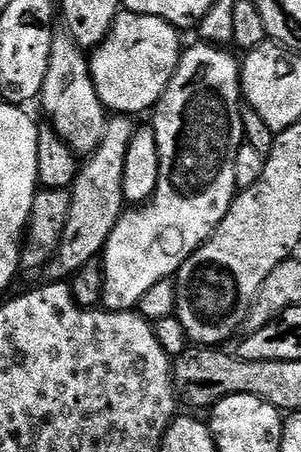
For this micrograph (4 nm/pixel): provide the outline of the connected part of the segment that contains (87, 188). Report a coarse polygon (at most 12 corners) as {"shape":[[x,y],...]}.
{"shape":[[108,120],[70,186],[65,235],[46,266],[69,279],[96,260],[125,212],[125,151],[137,128]]}

